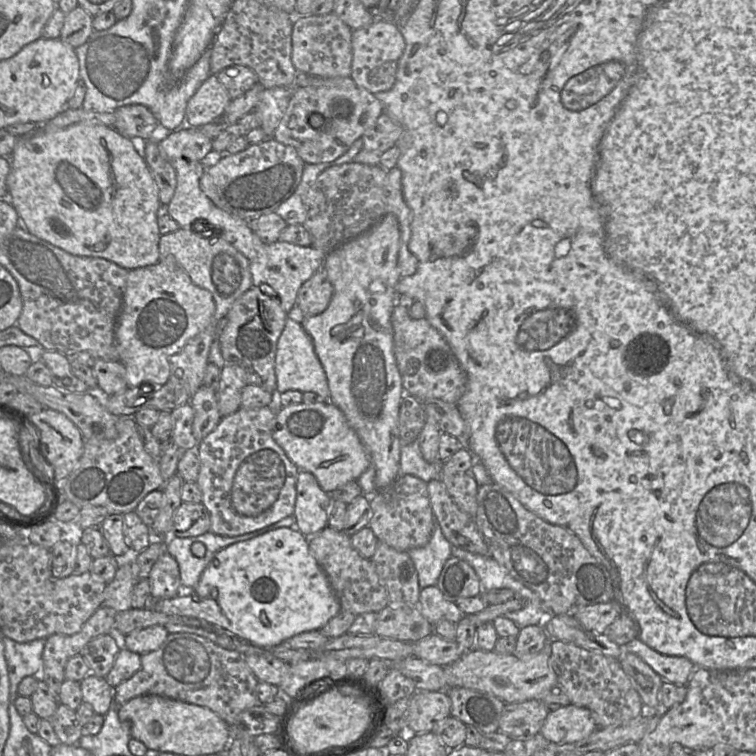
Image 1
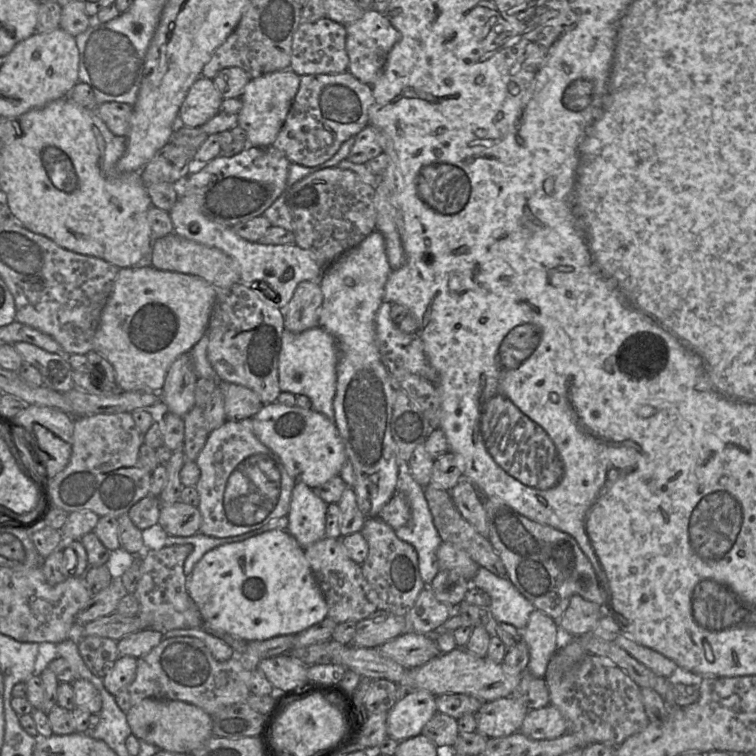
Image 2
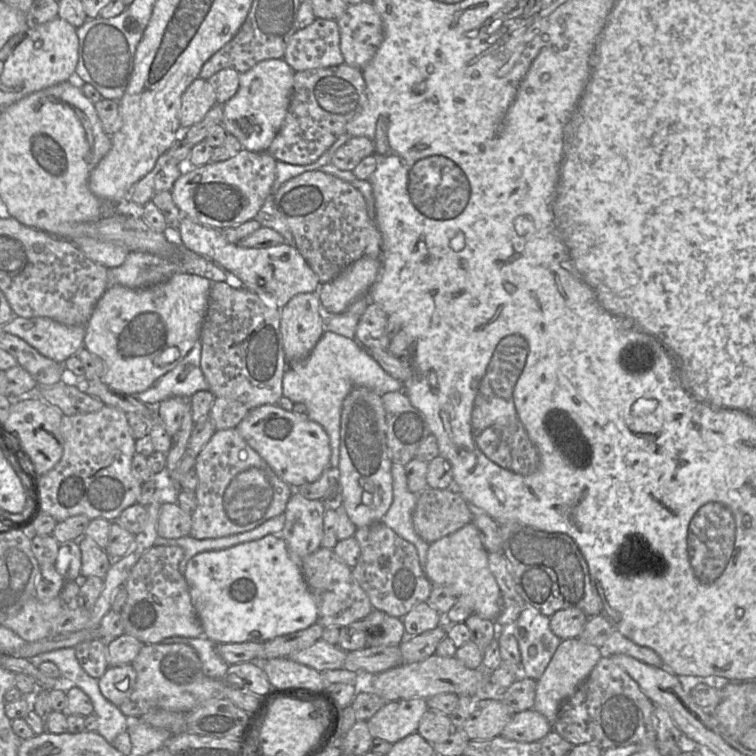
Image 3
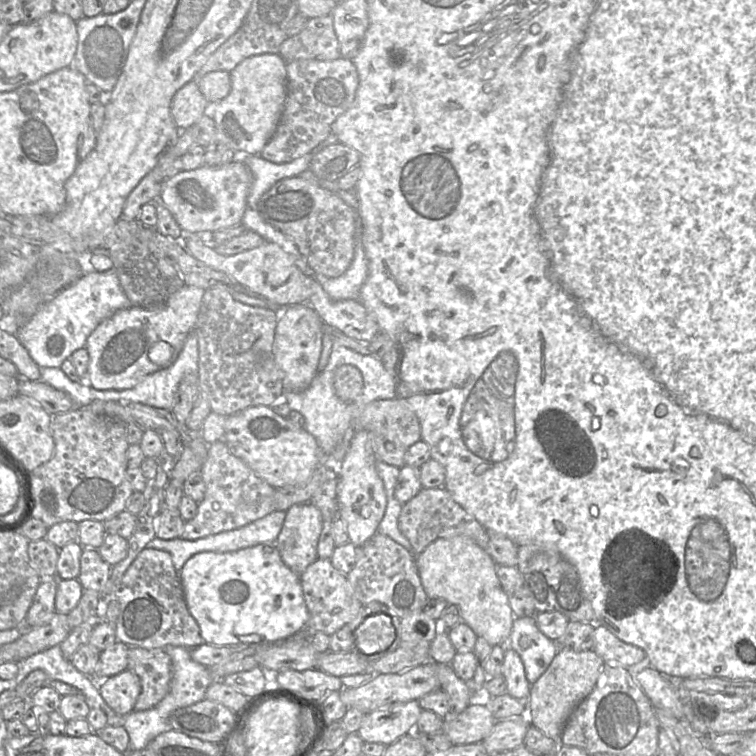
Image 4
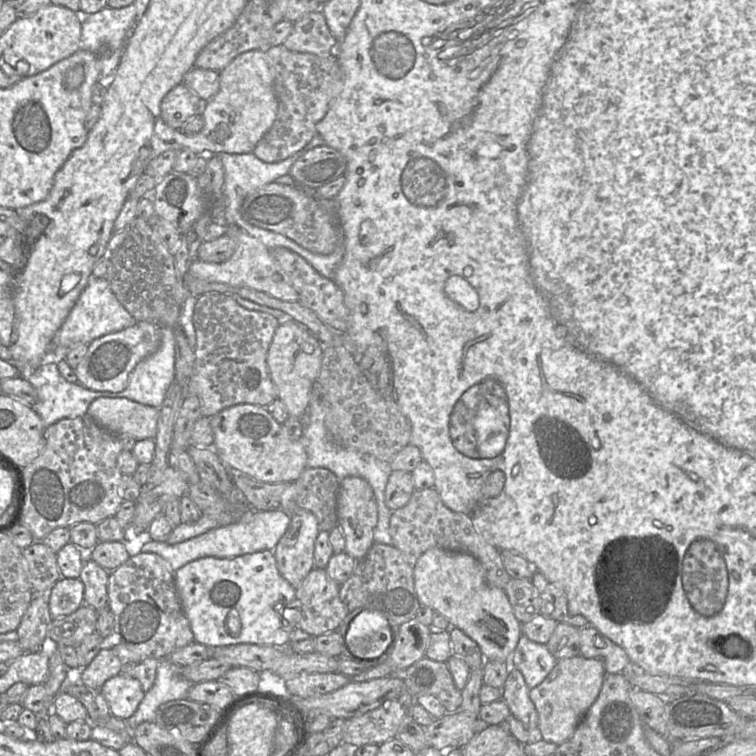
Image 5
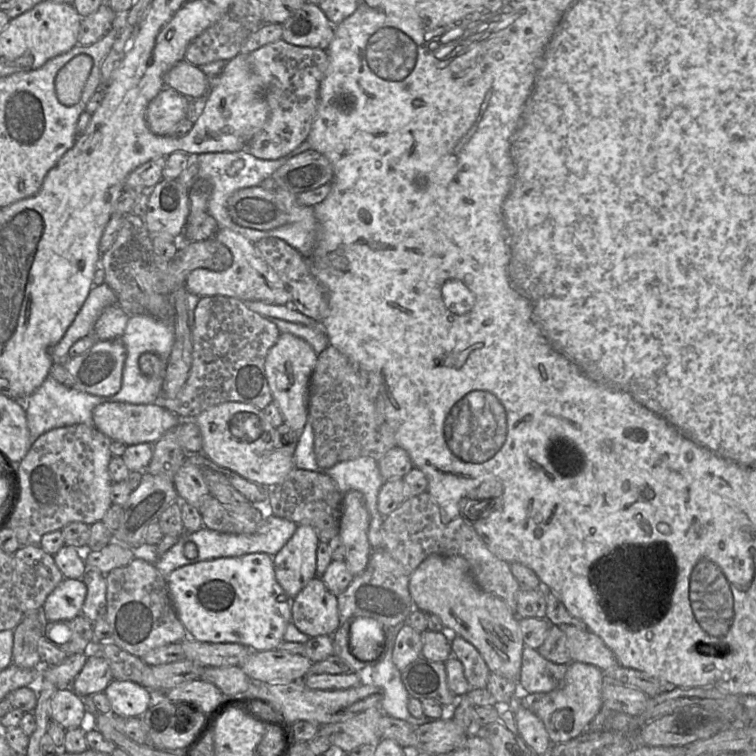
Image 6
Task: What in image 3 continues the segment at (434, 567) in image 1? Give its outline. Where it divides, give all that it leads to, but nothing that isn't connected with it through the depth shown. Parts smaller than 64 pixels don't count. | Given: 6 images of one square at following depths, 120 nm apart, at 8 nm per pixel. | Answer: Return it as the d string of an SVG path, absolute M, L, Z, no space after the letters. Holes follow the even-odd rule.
M393 463L391 473L393 501L390 508L382 518L382 522L394 530L400 537L412 543L416 547L419 563L424 570L427 551L430 544L426 543L415 532L412 519L417 503L417 494L419 493L413 493L409 490L404 466Z

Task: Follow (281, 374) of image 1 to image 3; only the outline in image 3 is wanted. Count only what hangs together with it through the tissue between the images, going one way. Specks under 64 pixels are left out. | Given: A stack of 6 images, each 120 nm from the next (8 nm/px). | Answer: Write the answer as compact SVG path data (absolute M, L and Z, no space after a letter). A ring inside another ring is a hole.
M325 331L311 353L303 360L287 362L283 374L282 393L293 403L303 403L308 411L308 418L319 423L329 436L331 457L330 466L337 468L340 458L340 420L343 401L355 387L366 387L382 396L388 392L402 391L403 383L393 378L364 349L356 339L350 339L331 331Z

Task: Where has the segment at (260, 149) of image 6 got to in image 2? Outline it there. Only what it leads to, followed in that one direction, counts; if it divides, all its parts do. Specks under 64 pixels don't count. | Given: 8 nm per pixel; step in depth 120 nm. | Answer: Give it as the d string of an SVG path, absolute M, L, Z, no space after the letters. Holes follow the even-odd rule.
M349 71L339 74L300 76L300 84L287 118L272 146L284 153L290 163L305 167L321 165L331 159L340 146L369 125L369 108L373 104L370 85L362 83Z

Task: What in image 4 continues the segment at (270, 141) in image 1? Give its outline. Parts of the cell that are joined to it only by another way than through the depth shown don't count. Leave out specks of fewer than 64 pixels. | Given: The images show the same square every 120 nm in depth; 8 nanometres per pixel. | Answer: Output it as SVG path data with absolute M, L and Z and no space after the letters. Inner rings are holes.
M241 159L213 167L176 170L173 176L163 182L157 200L169 209L183 234L213 232L241 223L248 206L247 199L252 182L252 173Z

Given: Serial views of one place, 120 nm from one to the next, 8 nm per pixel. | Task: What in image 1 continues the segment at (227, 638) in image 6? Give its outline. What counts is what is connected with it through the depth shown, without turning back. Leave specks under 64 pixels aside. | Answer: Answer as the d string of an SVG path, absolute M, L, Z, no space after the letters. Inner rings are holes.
M290 527L277 528L249 540L226 546L214 555L212 560L209 562L209 564L201 574L199 582L195 588L183 589L180 594L170 599L162 599L158 601L153 601L151 599L148 607L144 608L152 608L157 612L165 614L194 617L201 619L202 621L207 621L208 623L220 626L228 630L230 633L232 633L232 635L235 635L240 639L243 639L253 645L260 647L276 646L302 632L320 630L331 618L333 618L341 610L339 601L330 586L327 577L309 551L309 541L307 537L299 530L296 531Z

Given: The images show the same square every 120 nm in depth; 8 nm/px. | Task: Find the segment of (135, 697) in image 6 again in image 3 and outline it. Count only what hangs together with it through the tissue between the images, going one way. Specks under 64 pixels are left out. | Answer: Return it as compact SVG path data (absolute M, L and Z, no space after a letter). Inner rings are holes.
M131 664L108 667L98 679L103 696L119 707L132 694L137 674Z

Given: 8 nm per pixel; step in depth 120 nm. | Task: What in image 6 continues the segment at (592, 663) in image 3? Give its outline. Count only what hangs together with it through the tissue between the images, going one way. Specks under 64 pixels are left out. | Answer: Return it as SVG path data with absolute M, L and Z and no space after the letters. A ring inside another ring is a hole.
M572 661L556 689L546 693L520 694L520 704L538 716L552 744L567 742L584 733L602 708L604 671L583 662Z

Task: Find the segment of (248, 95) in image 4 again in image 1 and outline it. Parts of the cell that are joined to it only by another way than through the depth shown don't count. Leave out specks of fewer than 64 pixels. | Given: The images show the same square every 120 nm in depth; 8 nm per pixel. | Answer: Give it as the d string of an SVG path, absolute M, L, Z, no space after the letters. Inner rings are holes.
M275 87L263 89L254 111L260 121L260 128L271 138L289 104L294 88Z

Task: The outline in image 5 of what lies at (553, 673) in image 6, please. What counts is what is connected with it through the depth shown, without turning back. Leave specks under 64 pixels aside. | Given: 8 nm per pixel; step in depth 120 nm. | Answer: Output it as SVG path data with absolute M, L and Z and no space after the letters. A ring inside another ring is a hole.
M522 634L510 658L510 666L522 673L526 685L532 689L545 680L557 661L545 644L531 641Z

